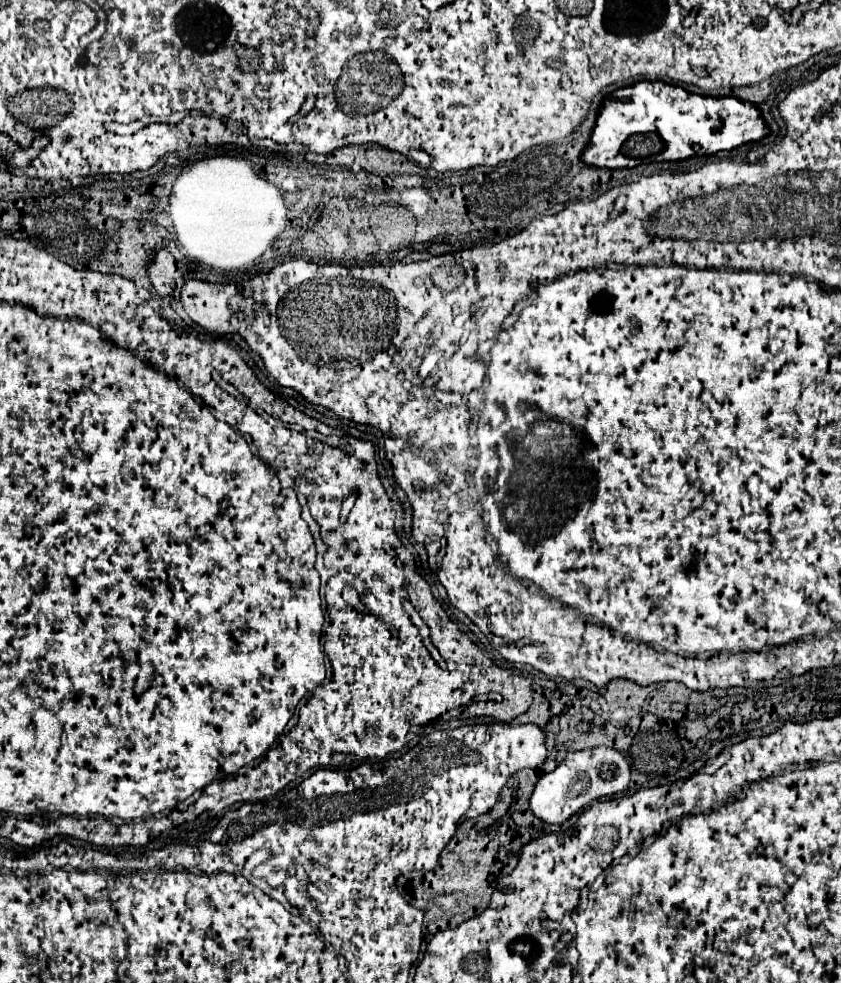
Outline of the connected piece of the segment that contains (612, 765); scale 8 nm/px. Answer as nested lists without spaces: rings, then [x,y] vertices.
[[[606,746],[580,750],[568,754],[554,772],[542,774],[530,798],[530,808],[534,816],[538,816],[540,820],[550,824],[562,824],[572,814],[586,808],[590,802],[624,792],[628,784],[630,784],[630,766],[618,750]]]

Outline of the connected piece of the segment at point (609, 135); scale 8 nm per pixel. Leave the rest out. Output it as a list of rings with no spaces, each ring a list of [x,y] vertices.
[[[638,82],[634,86],[616,90],[604,100],[596,120],[596,128],[592,132],[590,146],[586,146],[582,160],[588,166],[610,168],[610,170],[634,168],[634,166],[650,164],[650,162],[678,162],[678,160],[692,158],[696,154],[694,150],[696,144],[702,148],[702,154],[714,154],[720,150],[738,148],[746,142],[756,142],[764,138],[766,134],[770,134],[770,130],[756,104],[738,100],[734,96],[712,98],[712,96],[690,94],[688,90],[666,84],[666,82]]]

